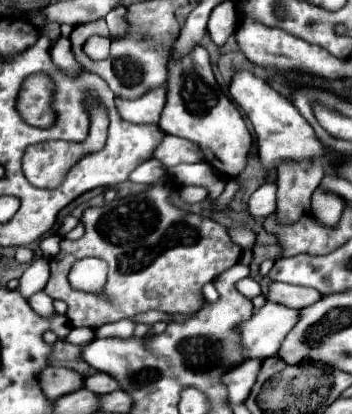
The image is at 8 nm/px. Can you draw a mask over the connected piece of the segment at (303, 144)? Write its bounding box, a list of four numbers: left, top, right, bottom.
[229,69,325,169]

